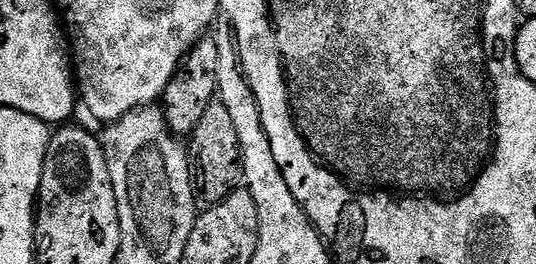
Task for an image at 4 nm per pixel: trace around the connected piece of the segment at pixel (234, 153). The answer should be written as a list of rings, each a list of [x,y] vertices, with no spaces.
[[[221,100],[211,102],[204,116],[200,116],[200,124],[196,124],[188,136],[188,153],[192,163],[194,201],[199,207],[219,206],[233,190],[243,185],[240,136],[228,108]]]

